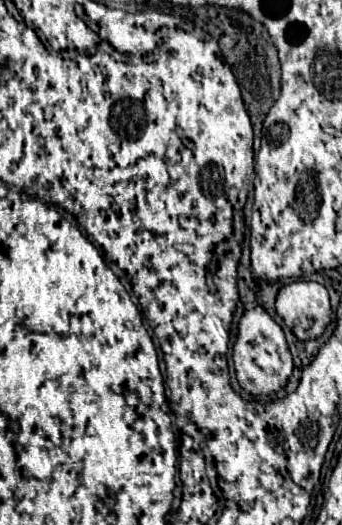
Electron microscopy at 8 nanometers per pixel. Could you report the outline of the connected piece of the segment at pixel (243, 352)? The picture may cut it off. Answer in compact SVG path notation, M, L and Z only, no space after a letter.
M255 307L243 313L239 321L239 335L233 347L233 361L235 361L239 383L251 395L267 395L267 393L279 391L287 383L293 371L293 357L289 353L283 329L265 309Z

